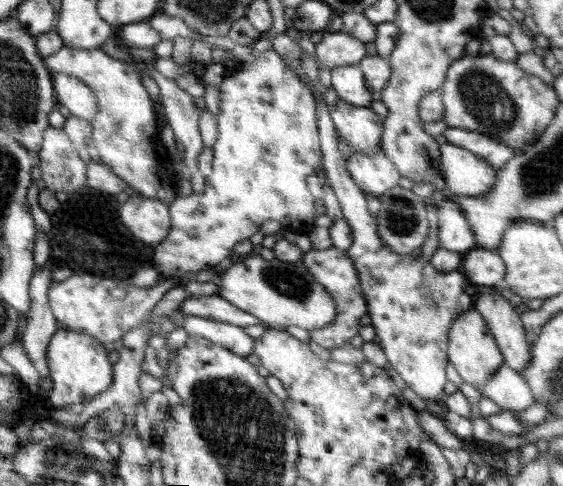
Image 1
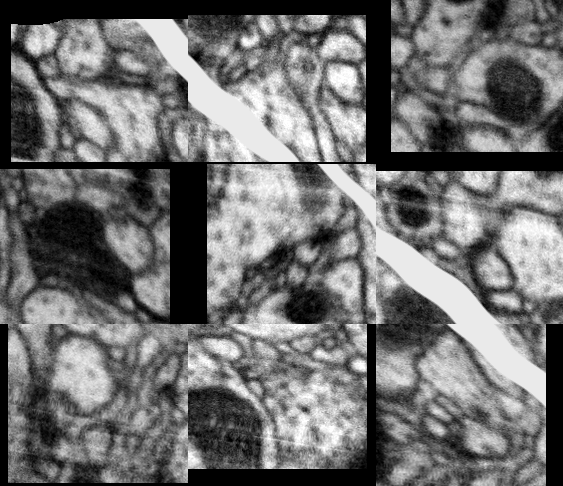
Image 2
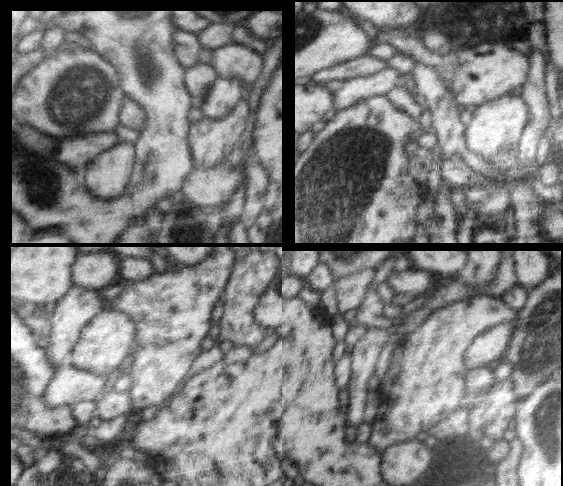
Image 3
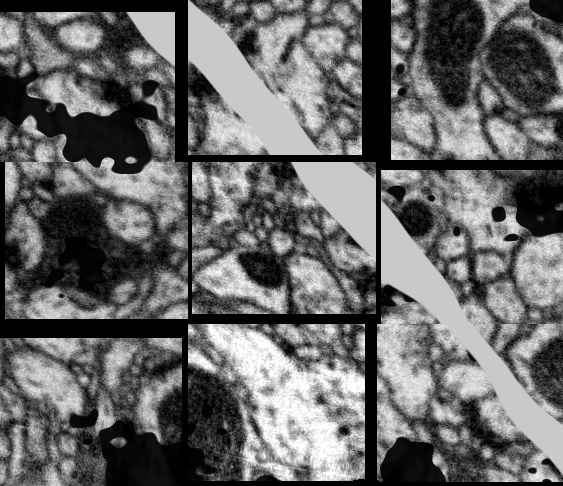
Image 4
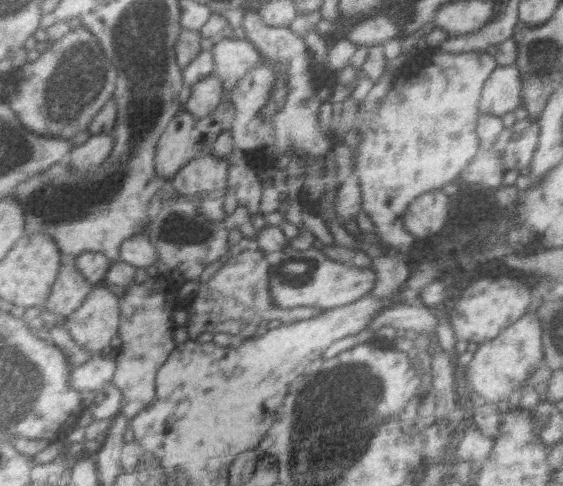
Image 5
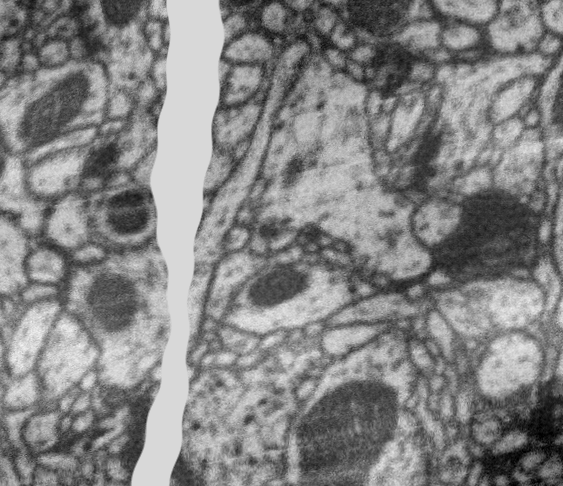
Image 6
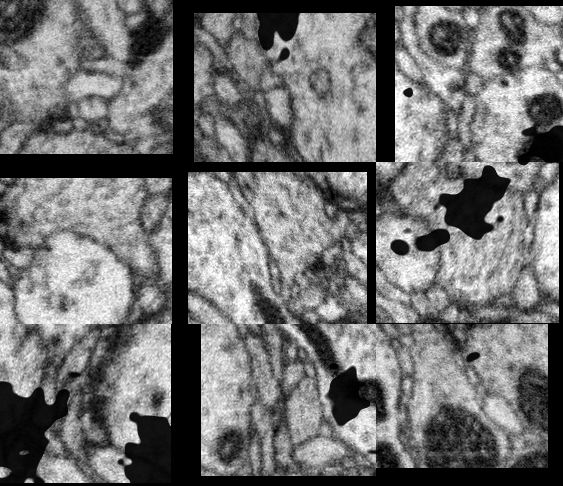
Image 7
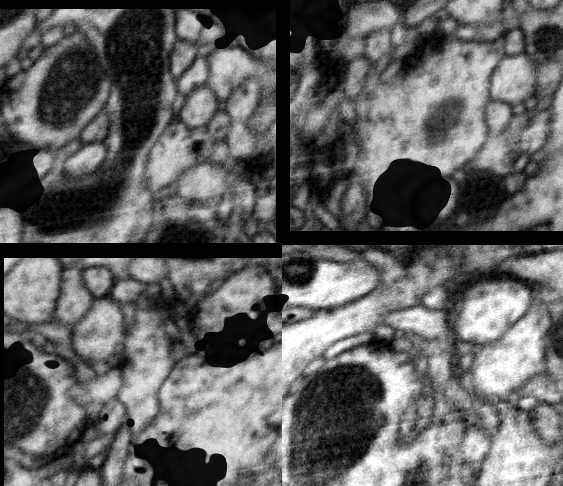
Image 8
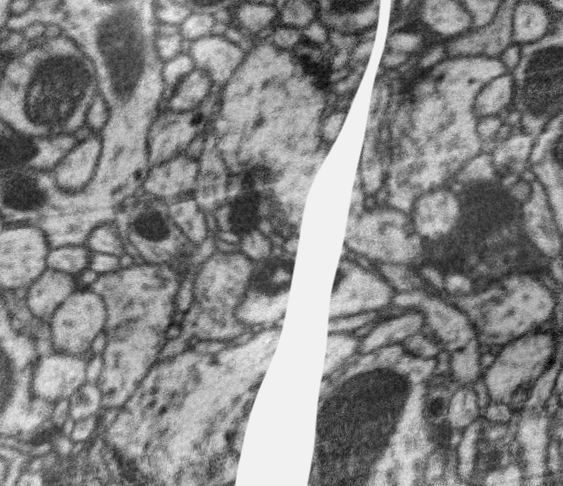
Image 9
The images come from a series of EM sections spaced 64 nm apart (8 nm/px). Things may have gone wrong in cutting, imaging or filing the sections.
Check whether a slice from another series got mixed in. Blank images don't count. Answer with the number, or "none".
7

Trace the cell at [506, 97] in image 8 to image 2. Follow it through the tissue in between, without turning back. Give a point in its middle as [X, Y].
[94, 128]

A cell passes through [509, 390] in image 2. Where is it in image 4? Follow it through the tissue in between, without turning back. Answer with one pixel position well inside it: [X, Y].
[500, 298]

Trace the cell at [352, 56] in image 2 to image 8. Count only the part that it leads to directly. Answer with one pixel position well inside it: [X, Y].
[229, 66]

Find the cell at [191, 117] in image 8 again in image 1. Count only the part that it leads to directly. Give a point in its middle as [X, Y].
[348, 82]

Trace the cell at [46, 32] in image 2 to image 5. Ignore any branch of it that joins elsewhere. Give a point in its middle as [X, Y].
[536, 7]

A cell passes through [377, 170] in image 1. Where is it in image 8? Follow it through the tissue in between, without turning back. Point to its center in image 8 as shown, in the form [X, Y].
[206, 183]

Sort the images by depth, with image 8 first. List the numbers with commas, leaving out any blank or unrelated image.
8, 5, 4, 9, 3, 1, 6, 2

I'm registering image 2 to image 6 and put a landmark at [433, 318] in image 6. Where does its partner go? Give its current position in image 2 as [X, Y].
[156, 338]

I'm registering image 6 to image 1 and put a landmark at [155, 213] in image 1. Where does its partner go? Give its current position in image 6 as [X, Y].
[428, 214]

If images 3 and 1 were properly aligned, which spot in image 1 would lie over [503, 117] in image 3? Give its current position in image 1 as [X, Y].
[70, 355]

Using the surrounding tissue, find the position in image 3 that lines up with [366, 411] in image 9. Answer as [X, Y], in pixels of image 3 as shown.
[353, 166]

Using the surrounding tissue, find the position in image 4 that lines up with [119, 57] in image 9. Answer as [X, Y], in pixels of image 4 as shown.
[456, 44]

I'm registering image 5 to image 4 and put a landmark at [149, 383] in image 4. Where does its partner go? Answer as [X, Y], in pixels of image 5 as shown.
[396, 361]

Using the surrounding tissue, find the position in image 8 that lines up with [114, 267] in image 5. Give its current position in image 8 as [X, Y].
[118, 281]

